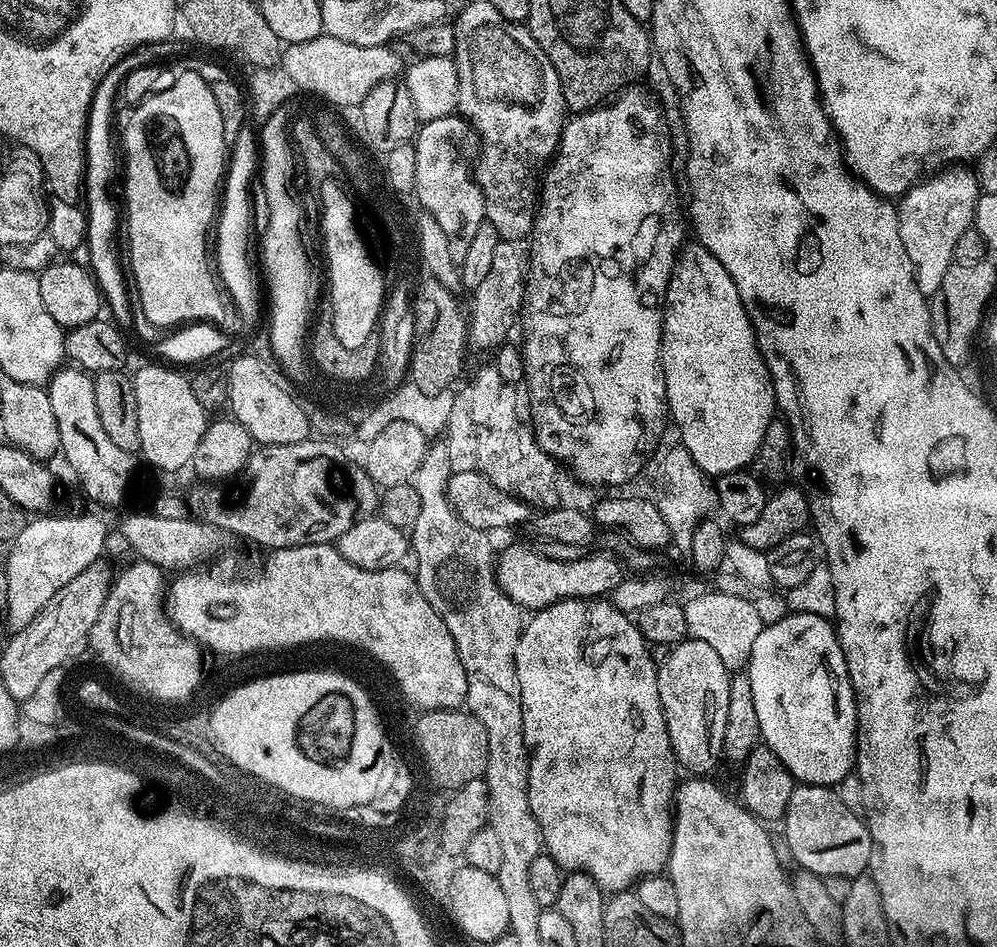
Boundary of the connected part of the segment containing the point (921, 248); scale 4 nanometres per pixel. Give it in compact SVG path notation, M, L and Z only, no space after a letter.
M945 166L917 179L911 190L899 197L898 226L902 246L906 246L906 254L910 254L918 290L922 290L925 298L935 297L938 286L942 286L946 270L956 260L959 236L973 227L981 194L980 181L971 167Z

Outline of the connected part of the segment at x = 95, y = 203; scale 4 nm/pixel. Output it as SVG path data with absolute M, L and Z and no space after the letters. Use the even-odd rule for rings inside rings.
M169 38L157 43L143 44L133 48L131 52L112 64L111 70L100 80L95 88L94 98L88 108L88 124L85 128L85 187L84 209L87 215L87 234L85 236L85 249L88 252L89 269L93 279L99 284L105 301L113 310L120 312L124 308L124 276L118 266L114 238L116 236L116 208L110 198L110 184L114 174L118 172L118 160L114 158L112 148L112 112L114 98L122 80L131 74L138 66L152 63L157 57L168 58L178 56L185 52L187 43L180 38Z

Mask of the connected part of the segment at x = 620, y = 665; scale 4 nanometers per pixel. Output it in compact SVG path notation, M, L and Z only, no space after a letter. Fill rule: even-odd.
M611 599L558 600L545 608L533 611L529 616L532 617L529 620L527 617L526 623L520 629L520 637L518 638L518 646L516 647L516 673L518 674L520 693L522 694L522 722L524 723L524 737L526 738L526 746L528 747L528 797L530 798L530 810L540 827L540 839L543 847L546 849L547 855L556 859L557 864L570 870L579 870L590 874L590 878L594 878L596 885L605 893L611 894L627 889L640 876L659 873L667 865L668 855L672 849L672 818L674 815L674 797L678 787L678 779L676 780L678 765L676 763L676 756L672 753L672 747L670 746L670 734L666 730L666 718L662 710L662 702L658 698L658 678L656 677L658 664L652 659L650 644L640 632L637 621L629 613L623 612L621 608L617 608Z

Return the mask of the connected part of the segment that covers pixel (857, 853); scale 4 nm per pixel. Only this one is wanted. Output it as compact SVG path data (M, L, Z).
M797 783L782 817L784 840L805 869L821 877L861 875L872 862L872 839L861 813L842 802L839 791L826 784Z

